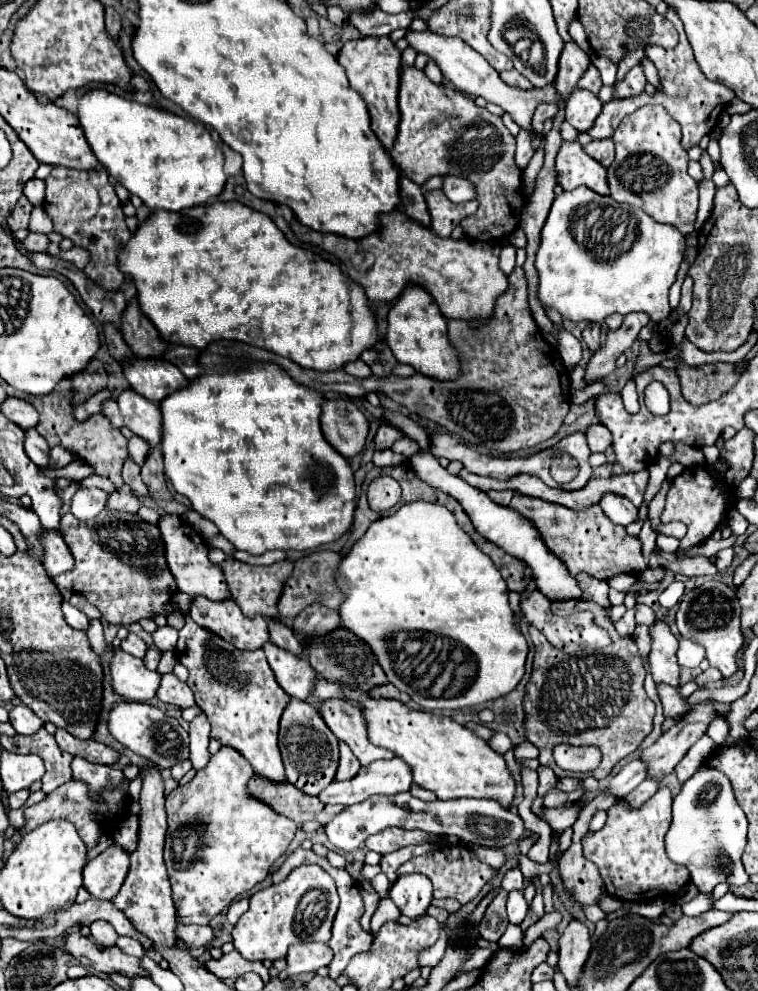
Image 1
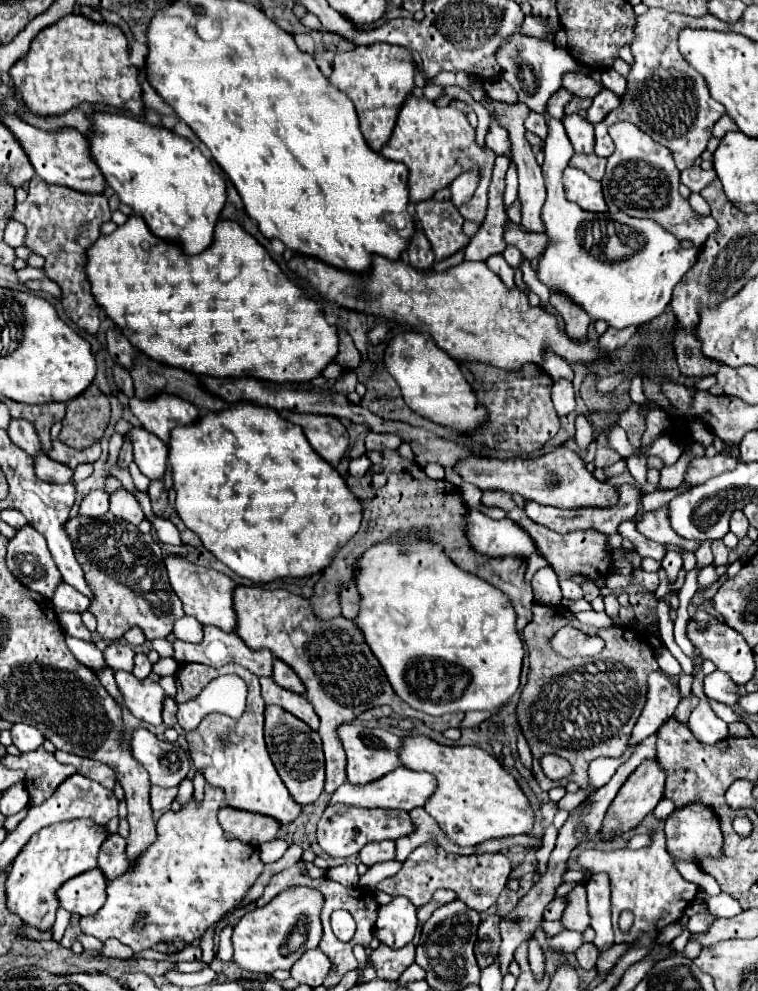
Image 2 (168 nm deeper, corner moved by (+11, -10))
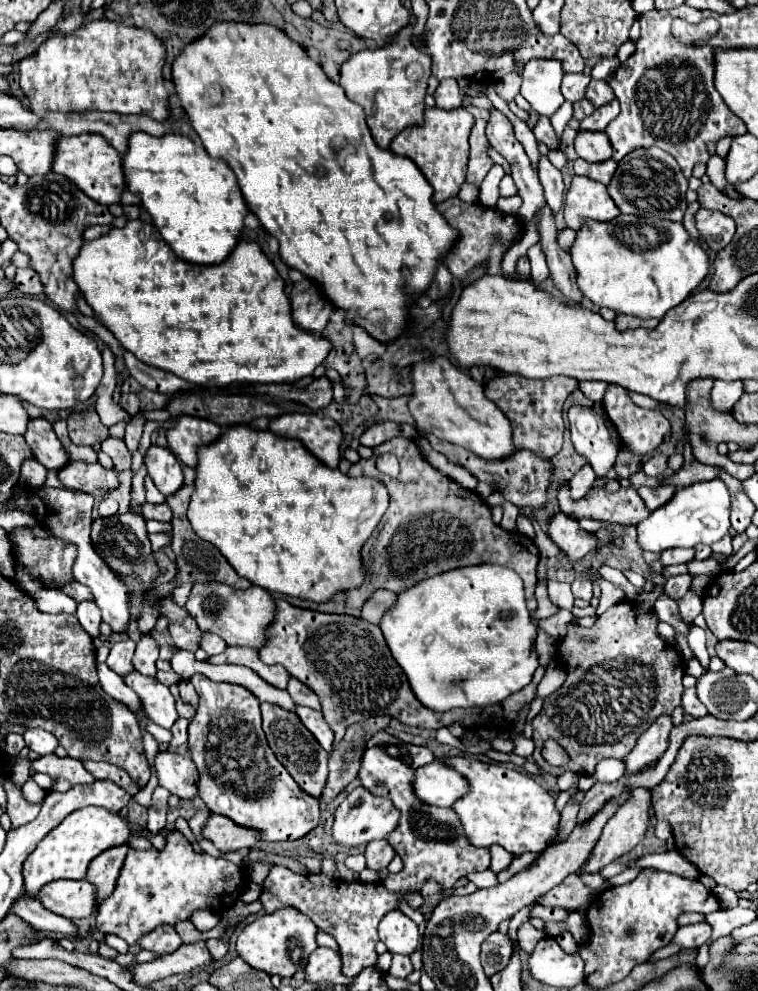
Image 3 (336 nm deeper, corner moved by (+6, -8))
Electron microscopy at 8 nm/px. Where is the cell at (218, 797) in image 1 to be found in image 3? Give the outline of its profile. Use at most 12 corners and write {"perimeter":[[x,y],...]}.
{"perimeter":[[181,831],[129,849],[97,929],[135,945],[199,909],[221,915],[245,865]]}

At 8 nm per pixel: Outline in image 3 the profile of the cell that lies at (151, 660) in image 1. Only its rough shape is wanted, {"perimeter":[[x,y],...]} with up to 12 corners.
{"perimeter":[[141,635],[135,655],[135,671],[155,675],[159,645]]}

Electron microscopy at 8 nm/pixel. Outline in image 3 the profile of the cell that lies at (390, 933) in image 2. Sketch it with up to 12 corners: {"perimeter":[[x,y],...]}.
{"perimeter":[[395,909],[379,923],[389,953],[411,955],[417,923]]}

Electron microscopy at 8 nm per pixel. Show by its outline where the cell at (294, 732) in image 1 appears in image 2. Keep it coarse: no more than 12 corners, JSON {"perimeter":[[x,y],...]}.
{"perimeter":[[268,705],[266,747],[296,803],[324,789],[320,735]]}

